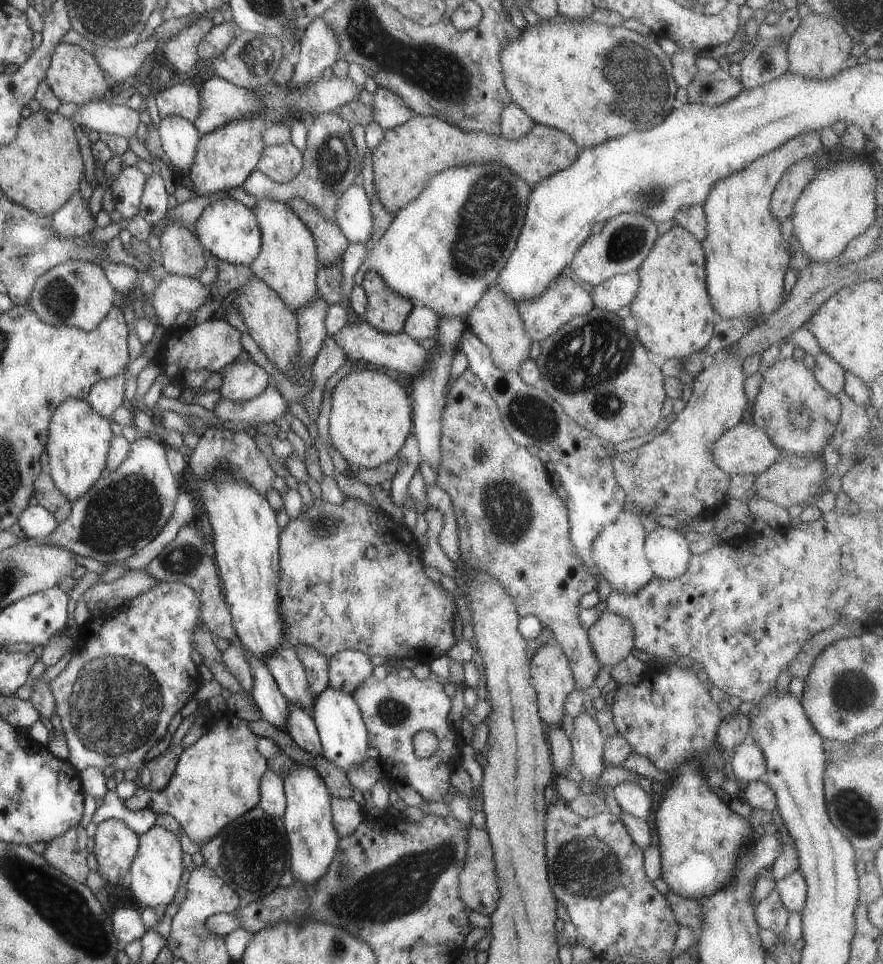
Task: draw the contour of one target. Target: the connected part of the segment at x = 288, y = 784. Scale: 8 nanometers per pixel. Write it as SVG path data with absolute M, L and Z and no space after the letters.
M296 762L288 776L284 776L283 783L287 806L282 820L289 842L290 869L294 879L300 880L304 885L320 883L321 876L328 872L339 842L332 820L332 796L316 768L300 762Z

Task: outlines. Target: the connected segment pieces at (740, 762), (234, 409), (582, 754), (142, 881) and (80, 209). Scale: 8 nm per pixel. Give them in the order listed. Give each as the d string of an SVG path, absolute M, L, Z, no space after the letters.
M748 740L736 747L732 770L739 782L745 784L765 779L767 772L767 758L759 743Z
M270 384L254 400L234 402L220 398L213 412L223 422L248 422L257 425L260 422L270 423L278 416L283 417L289 402L280 394L276 384Z
M585 709L579 716L574 716L574 729L571 737L572 752L574 766L578 767L580 774L584 781L592 786L600 787L600 776L604 772L604 762L602 762L604 754L604 740L605 736L600 728L600 725L596 722L596 719L589 714Z
M158 824L139 835L139 841L136 858L132 860L132 866L129 868L131 896L143 907L168 906L176 896L184 871L181 842L175 834Z
M80 192L70 196L52 215L52 232L60 238L82 236L95 230L95 217Z

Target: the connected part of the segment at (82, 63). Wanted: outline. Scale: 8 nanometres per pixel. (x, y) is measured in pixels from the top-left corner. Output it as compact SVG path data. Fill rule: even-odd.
M60 42L53 54L46 70L44 82L52 89L62 103L83 104L88 101L97 101L108 96L108 82L104 71L88 51L79 45Z

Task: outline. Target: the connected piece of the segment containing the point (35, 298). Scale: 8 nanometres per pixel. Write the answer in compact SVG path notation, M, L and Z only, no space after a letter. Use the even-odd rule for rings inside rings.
M66 259L40 276L28 305L46 324L64 324L88 332L104 320L116 305L117 298L117 291L106 278L102 267L90 261Z

